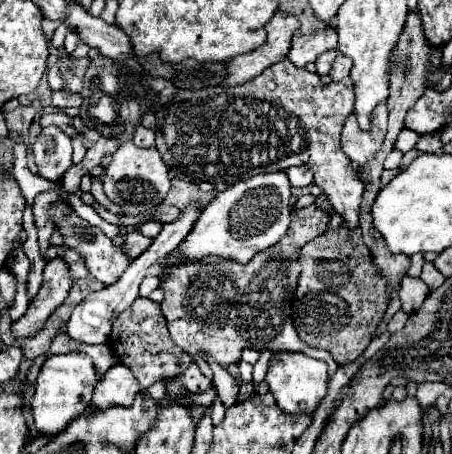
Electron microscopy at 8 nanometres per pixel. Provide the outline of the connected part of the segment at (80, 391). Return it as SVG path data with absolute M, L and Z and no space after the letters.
M72 352L64 356L50 356L46 358L44 366L34 384L34 396L30 402L30 410L34 416L34 426L40 436L56 436L60 434L78 414L86 412L92 400L92 390L96 382L96 372L92 366L90 356Z

